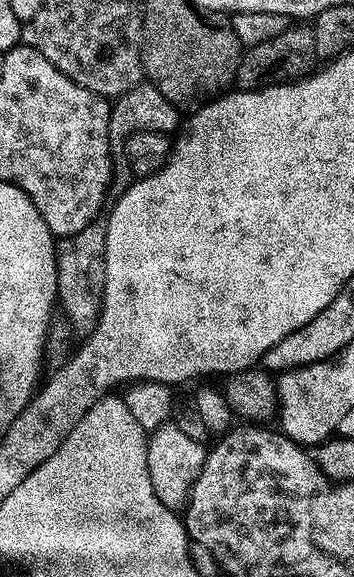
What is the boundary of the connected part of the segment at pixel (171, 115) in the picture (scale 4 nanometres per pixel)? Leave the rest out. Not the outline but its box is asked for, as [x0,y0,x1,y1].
[108,83,182,198]

